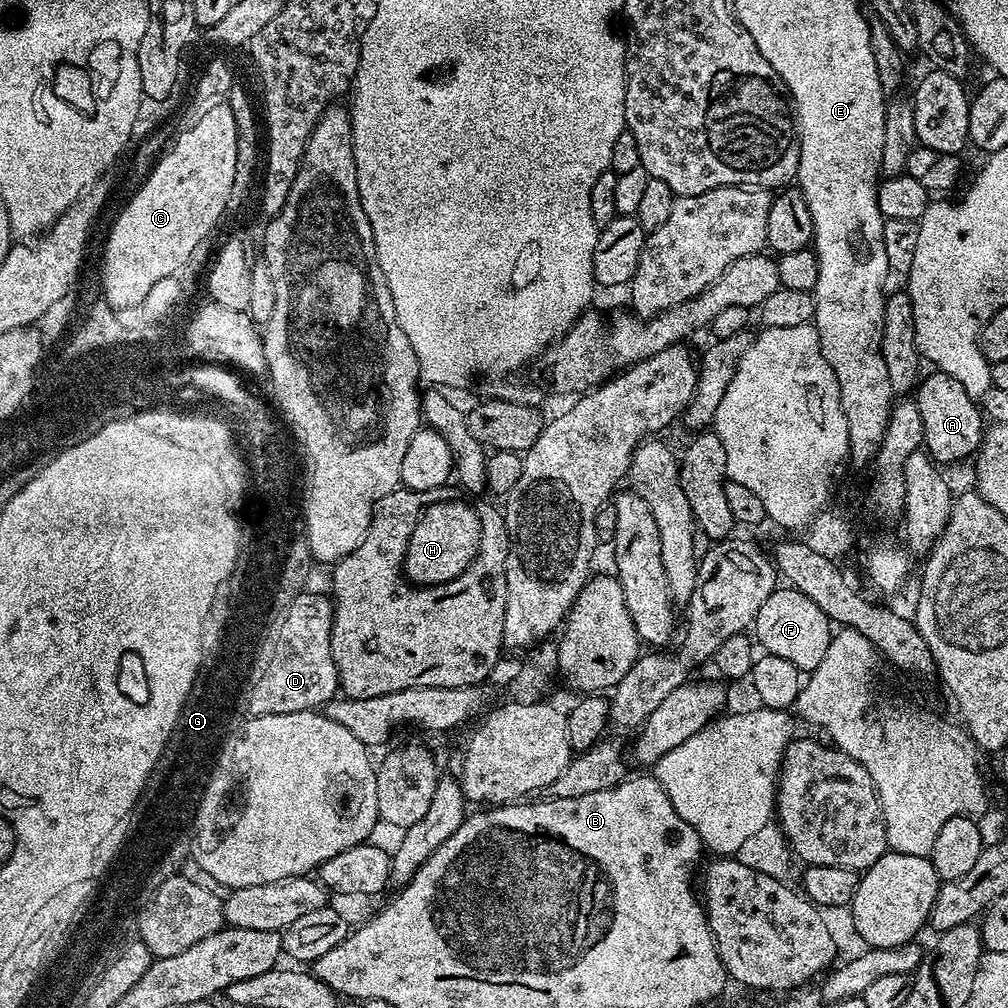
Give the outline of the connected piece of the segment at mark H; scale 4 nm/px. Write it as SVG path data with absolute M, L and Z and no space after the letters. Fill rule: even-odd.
M452 498L434 503L422 511L404 555L405 579L417 587L432 587L452 581L477 556L481 545L481 520L475 507Z

